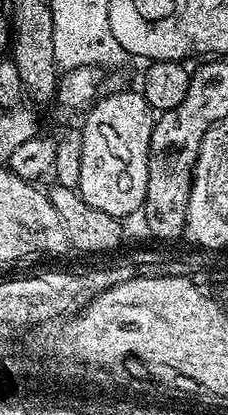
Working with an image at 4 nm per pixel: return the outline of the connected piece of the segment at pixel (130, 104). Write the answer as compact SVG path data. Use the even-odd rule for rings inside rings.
M139 89L120 90L103 98L104 95L87 111L88 119L80 130L82 168L78 172L76 189L90 208L98 208L98 212L124 220L127 214L135 210L137 213L146 200L154 111Z

